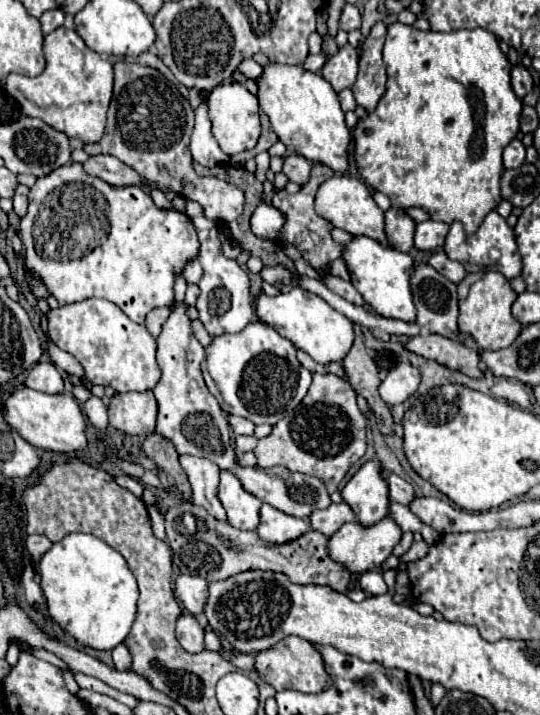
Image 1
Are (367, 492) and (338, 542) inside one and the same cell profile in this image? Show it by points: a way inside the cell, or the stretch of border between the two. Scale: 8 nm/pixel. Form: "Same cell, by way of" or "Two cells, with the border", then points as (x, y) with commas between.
Two cells, with the border (356, 520), (363, 527), (370, 527), (382, 521), (387, 515), (390, 515)

